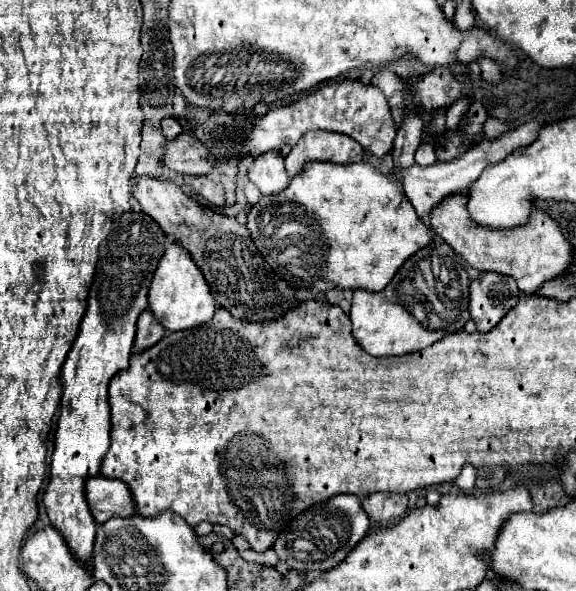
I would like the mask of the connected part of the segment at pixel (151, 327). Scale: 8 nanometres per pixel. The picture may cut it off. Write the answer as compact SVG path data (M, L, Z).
M145 309L137 321L137 335L135 335L135 351L145 351L153 347L163 337L163 327L155 323L155 317L149 309Z

